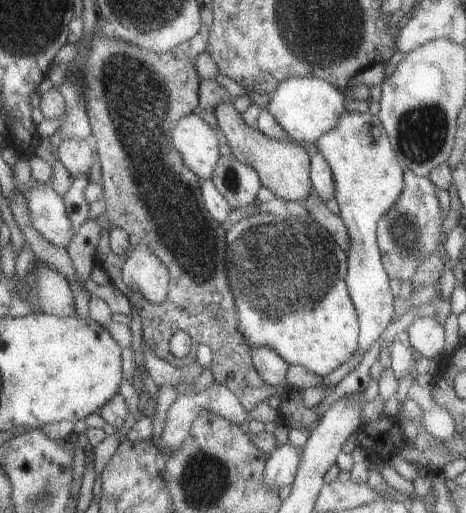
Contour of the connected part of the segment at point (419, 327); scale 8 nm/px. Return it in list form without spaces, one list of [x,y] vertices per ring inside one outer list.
[[[418,317],[404,328],[409,345],[419,356],[436,360],[444,346],[443,326],[434,317]]]

